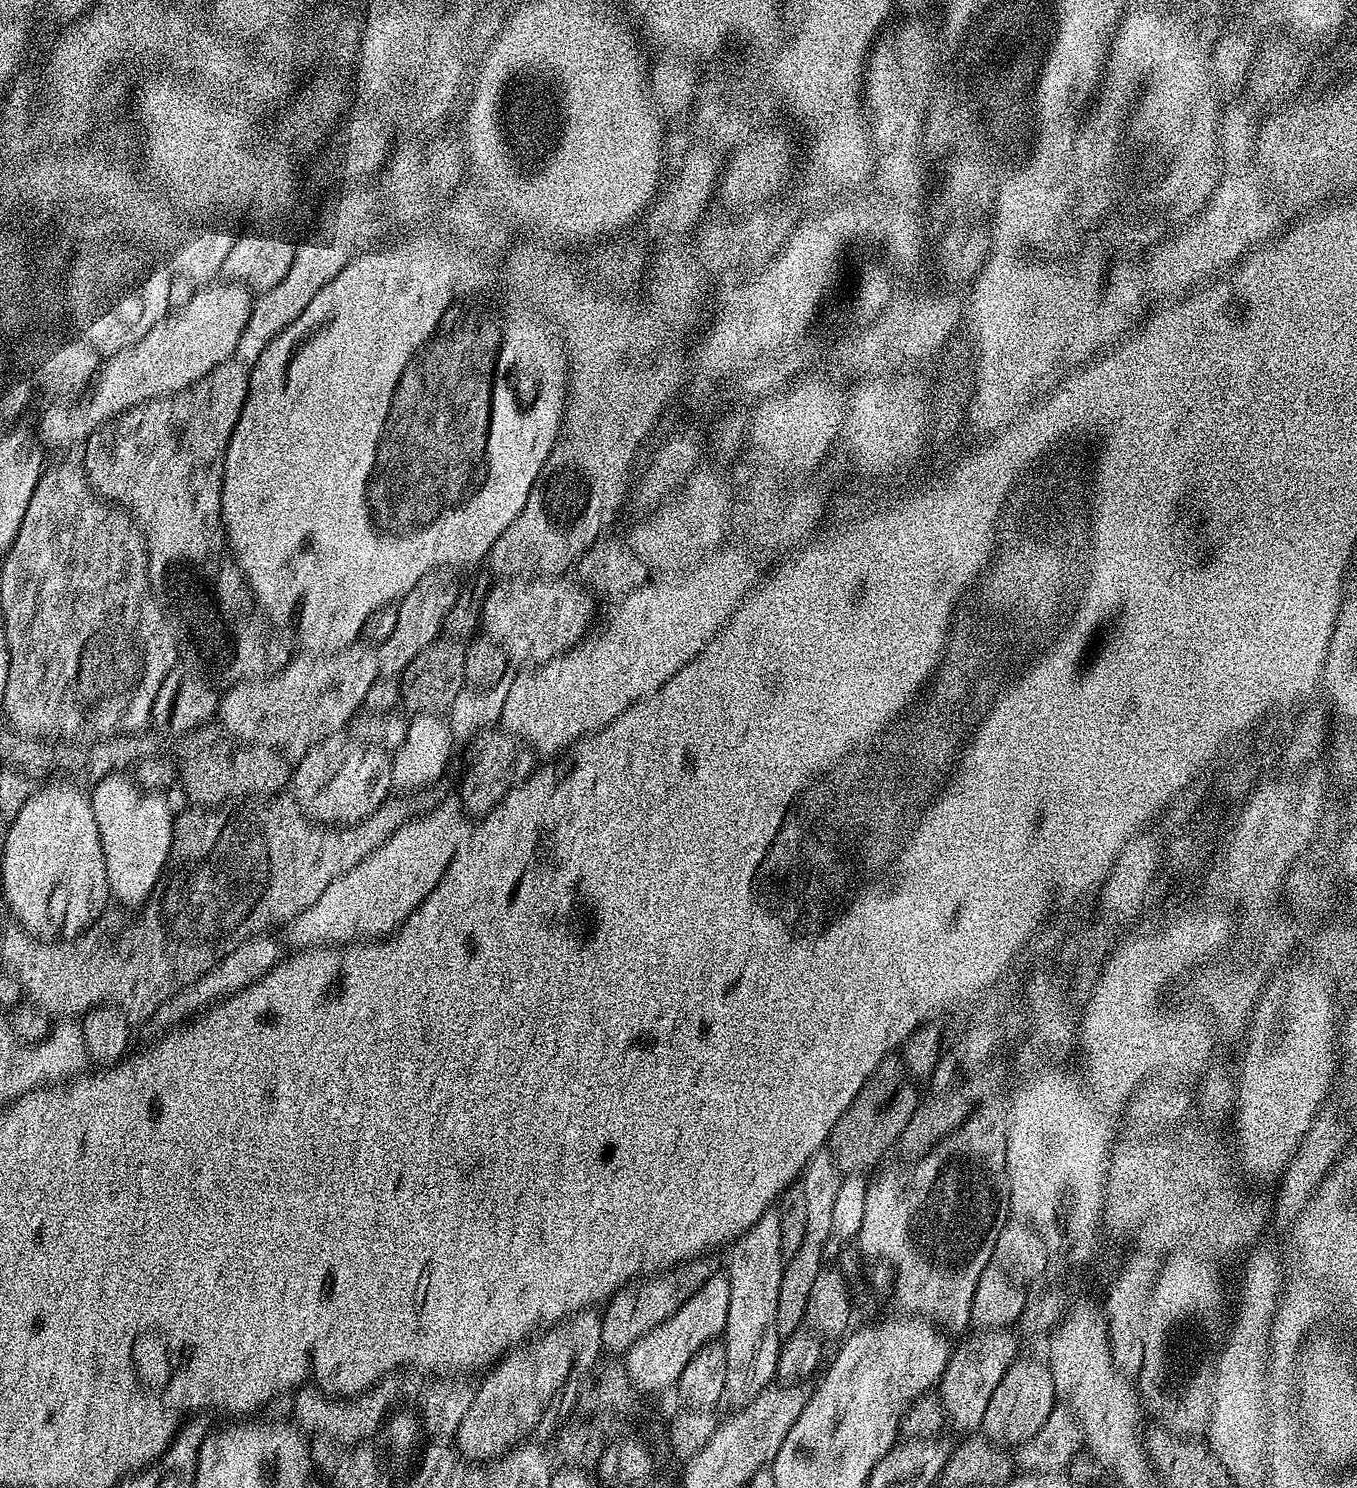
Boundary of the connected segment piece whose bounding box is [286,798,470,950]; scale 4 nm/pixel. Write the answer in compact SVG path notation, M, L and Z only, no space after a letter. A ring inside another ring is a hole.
M459 799L447 800L394 830L394 834L390 834L390 838L386 838L386 842L382 842L382 846L378 846L374 854L366 854L366 858L362 858L358 866L346 870L342 878L334 878L334 882L326 886L326 891L313 904L306 906L302 914L288 921L288 940L296 944L292 946L303 950L322 944L346 944L369 938L383 938L404 924L406 918L410 918L410 914L414 914L418 905L428 897L430 890L438 886L442 874L446 874L446 866L450 866L454 854L464 847L469 835L470 824L467 824L469 821Z

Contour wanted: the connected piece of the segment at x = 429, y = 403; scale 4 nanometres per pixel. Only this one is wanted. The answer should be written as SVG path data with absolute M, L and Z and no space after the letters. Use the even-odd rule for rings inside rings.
M436 235L437 237L411 236L393 239L383 246L372 248L358 258L354 258L350 262L350 266L344 267L338 273L338 278L326 282L326 286L322 286L322 290L318 290L318 294L314 294L310 306L306 306L306 310L302 310L302 314L298 314L298 318L294 318L294 322L290 326L286 326L286 330L282 330L282 334L278 334L274 338L274 342L270 342L270 346L266 346L266 350L262 350L258 362L250 365L246 402L242 406L238 426L234 426L234 434L230 438L226 450L224 481L222 482L222 522L224 523L224 533L228 535L228 549L235 556L236 565L239 566L240 573L243 574L249 590L252 591L252 597L260 605L260 610L264 613L265 618L272 623L272 627L280 633L285 641L291 642L293 645L296 643L300 647L297 649L308 654L337 652L357 643L360 640L360 631L366 618L370 618L370 614L374 614L374 610L400 601L407 592L414 590L414 585L418 583L418 578L422 578L422 574L430 574L436 568L461 570L460 568L466 567L467 564L476 564L479 560L481 563L494 546L498 534L502 534L502 530L506 530L506 526L510 526L510 522L514 522L514 518L518 518L522 506L526 506L526 498L554 446L560 423L564 417L564 401L568 398L568 359L564 357L564 345L561 344L559 335L533 309L509 295L505 285L498 279L497 273L495 276L484 265L487 263L481 257L469 254L461 245L451 239L441 238L439 235Z

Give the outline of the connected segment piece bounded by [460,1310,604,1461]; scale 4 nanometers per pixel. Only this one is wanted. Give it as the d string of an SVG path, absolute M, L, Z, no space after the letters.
M585 1310L583 1312L576 1312L569 1316L567 1320L562 1320L558 1324L553 1324L547 1330L541 1331L535 1338L529 1339L527 1342L520 1345L518 1348L512 1349L507 1356L496 1361L491 1368L483 1373L483 1380L481 1382L481 1390L477 1397L476 1404L472 1405L472 1410L464 1418L464 1425L460 1428L460 1444L463 1445L464 1452L470 1456L481 1456L483 1460L496 1460L500 1456L504 1456L511 1448L515 1448L525 1442L544 1442L544 1440L553 1435L559 1429L560 1425L565 1423L566 1418L573 1415L572 1407L575 1409L578 1404L578 1376L575 1376L572 1371L576 1368L576 1363L579 1360L584 1360L585 1369L591 1370L596 1367L598 1361L601 1359L600 1352L604 1348L602 1342L602 1322L600 1321L601 1313L596 1310Z

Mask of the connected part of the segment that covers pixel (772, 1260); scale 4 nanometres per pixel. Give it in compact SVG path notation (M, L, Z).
M769 1210L746 1230L731 1245L726 1275L730 1282L730 1314L726 1314L726 1326L722 1333L722 1343L726 1350L726 1386L724 1394L732 1406L749 1404L762 1390L777 1379L776 1363L780 1353L782 1337L776 1329L778 1314L778 1286L782 1286L782 1270L786 1257L782 1254L782 1222L778 1222L778 1211Z

